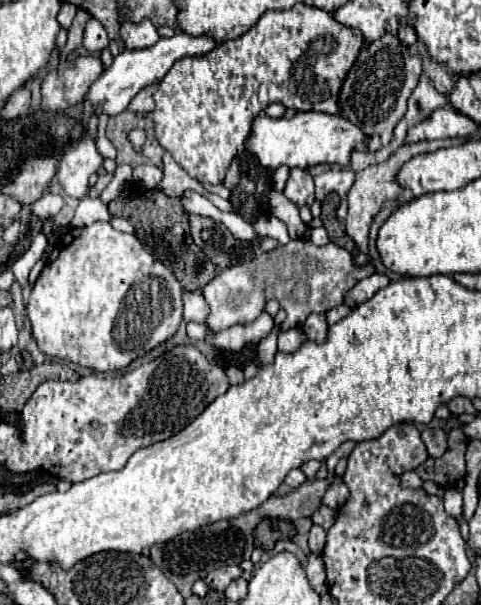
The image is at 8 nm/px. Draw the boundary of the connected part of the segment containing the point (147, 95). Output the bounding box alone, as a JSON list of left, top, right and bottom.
[129,82,157,112]

